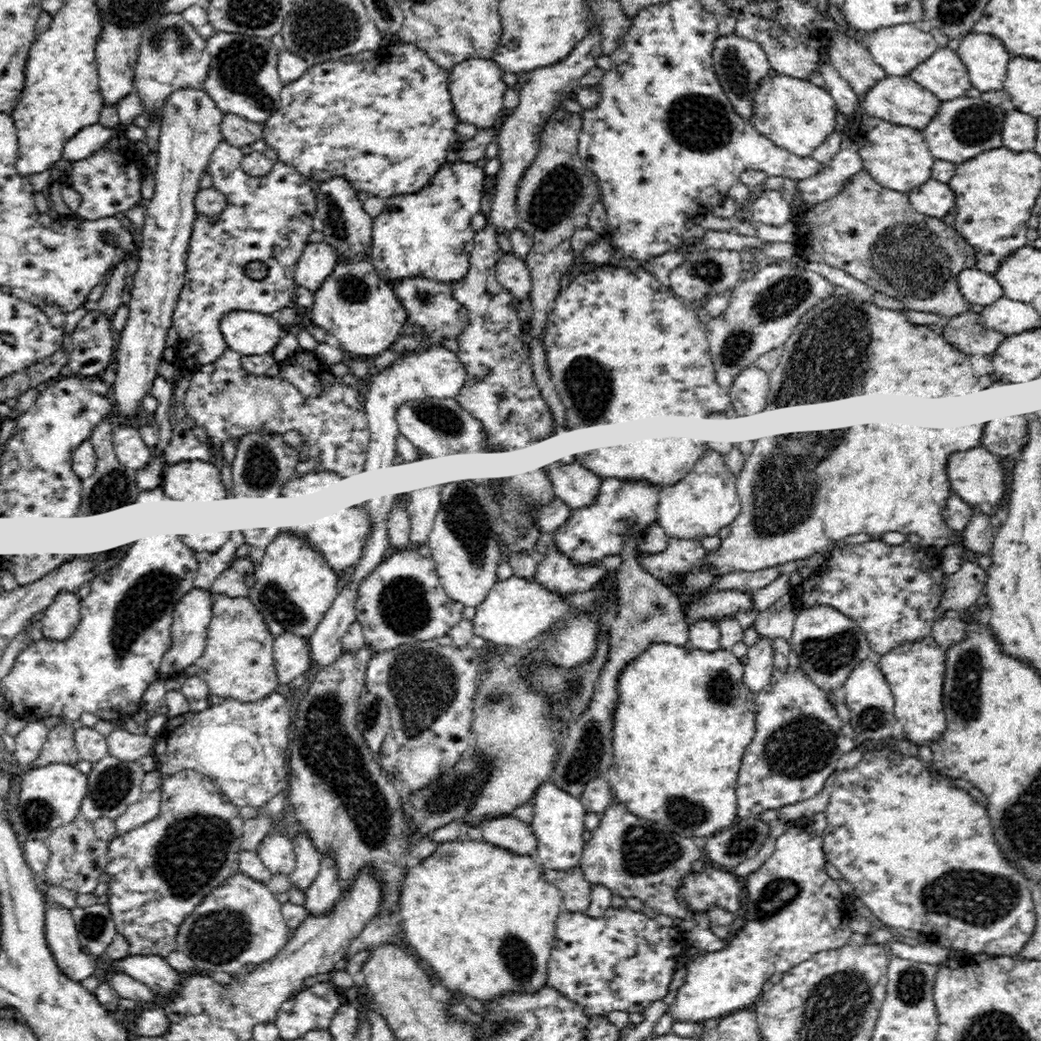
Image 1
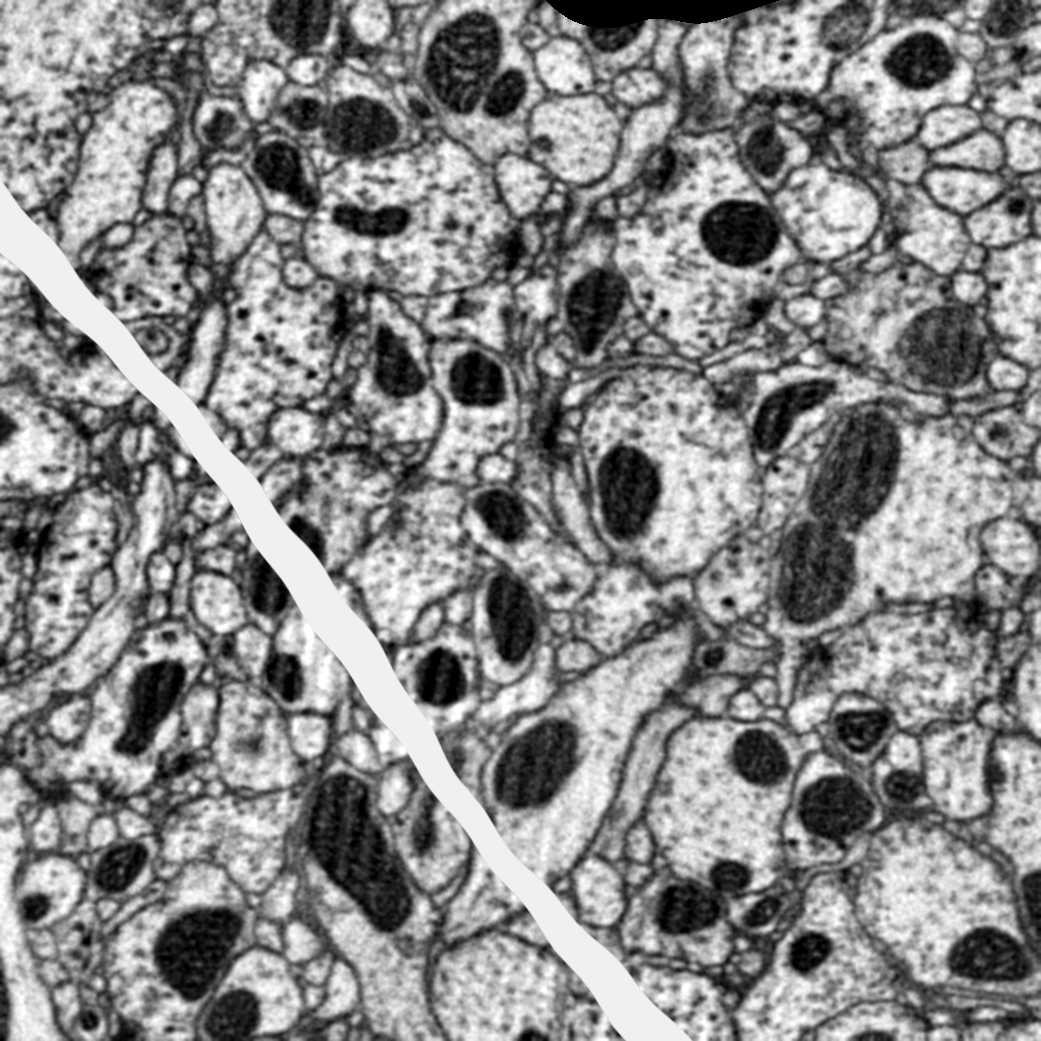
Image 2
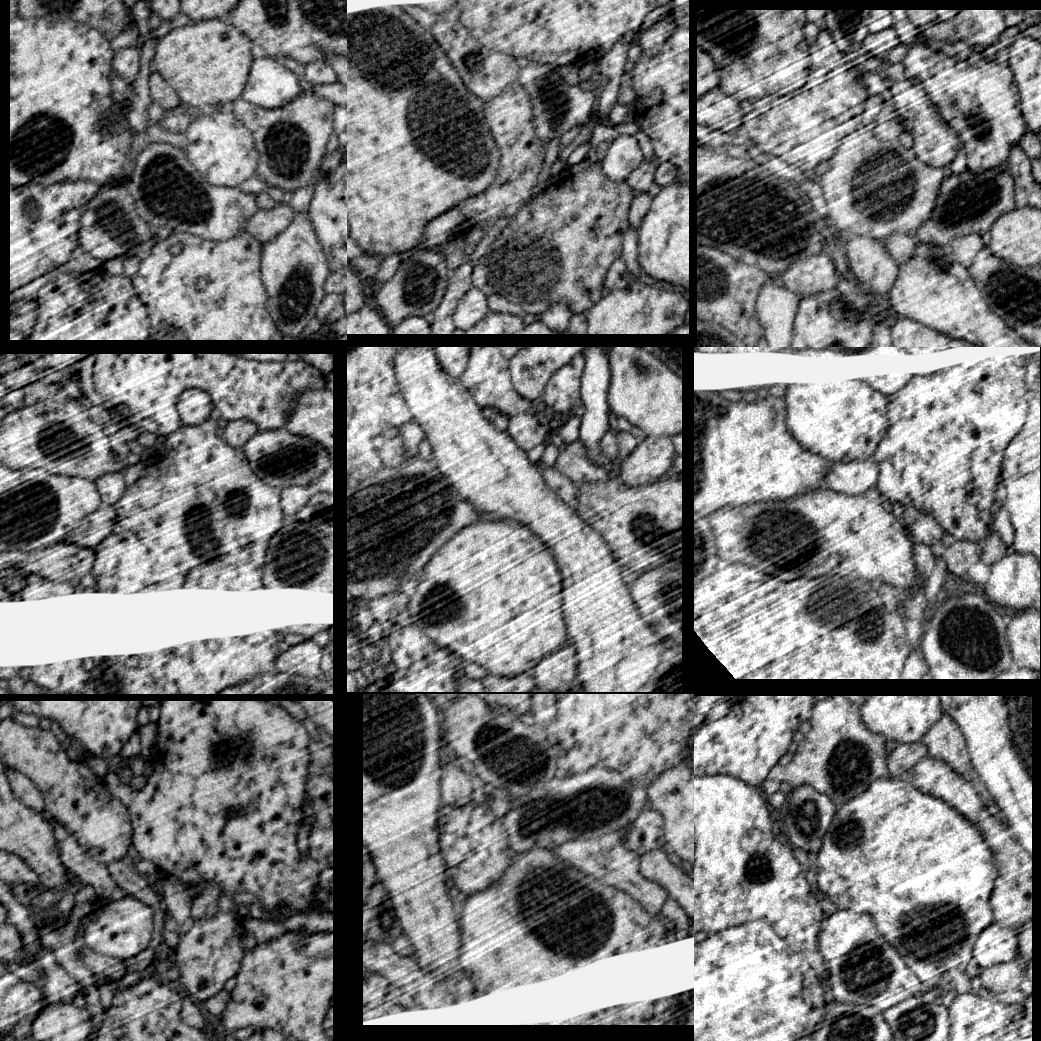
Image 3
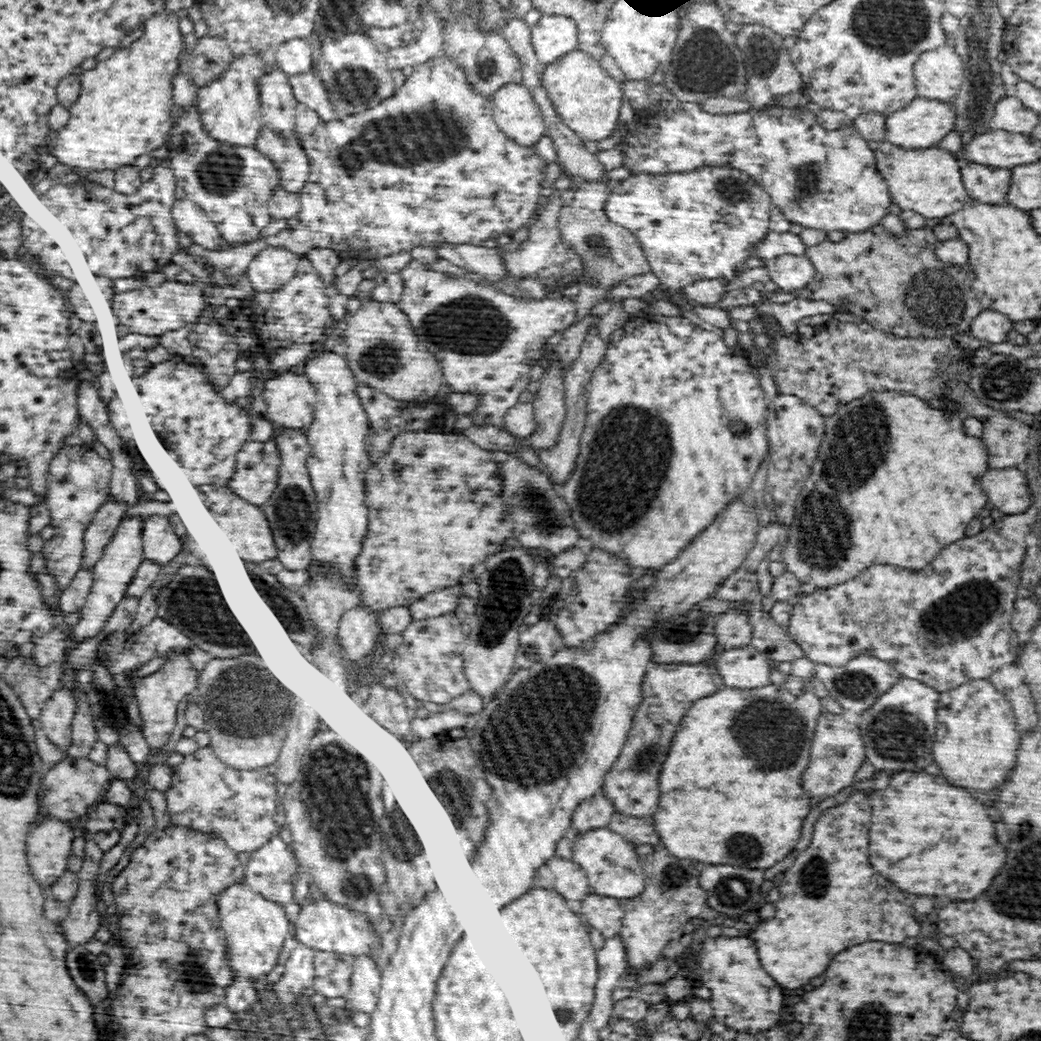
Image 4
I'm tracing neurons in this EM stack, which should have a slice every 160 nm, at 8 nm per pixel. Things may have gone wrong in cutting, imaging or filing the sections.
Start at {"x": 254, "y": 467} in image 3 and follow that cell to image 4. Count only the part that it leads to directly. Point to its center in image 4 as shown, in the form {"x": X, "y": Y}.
{"x": 292, "y": 164}

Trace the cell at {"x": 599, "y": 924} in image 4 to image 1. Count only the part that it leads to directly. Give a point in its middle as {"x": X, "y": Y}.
{"x": 576, "y": 890}

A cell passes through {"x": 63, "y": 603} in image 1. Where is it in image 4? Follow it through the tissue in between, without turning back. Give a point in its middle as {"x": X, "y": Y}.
{"x": 56, "y": 718}

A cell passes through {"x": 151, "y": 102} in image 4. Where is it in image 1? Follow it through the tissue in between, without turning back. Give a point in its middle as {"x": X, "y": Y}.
{"x": 62, "y": 95}

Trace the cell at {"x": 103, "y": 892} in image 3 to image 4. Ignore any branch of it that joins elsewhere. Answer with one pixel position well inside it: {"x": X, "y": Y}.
{"x": 101, "y": 530}

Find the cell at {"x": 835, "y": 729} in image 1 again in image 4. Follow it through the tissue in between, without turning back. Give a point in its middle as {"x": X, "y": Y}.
{"x": 837, "y": 753}

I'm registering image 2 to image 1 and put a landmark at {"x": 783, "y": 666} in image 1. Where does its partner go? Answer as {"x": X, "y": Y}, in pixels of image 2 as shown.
{"x": 816, "y": 732}

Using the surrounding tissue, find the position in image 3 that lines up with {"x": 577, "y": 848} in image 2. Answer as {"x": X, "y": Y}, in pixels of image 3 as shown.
{"x": 956, "y": 718}

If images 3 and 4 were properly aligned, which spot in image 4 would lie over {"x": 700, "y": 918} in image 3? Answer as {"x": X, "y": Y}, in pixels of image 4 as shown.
{"x": 894, "y": 917}

